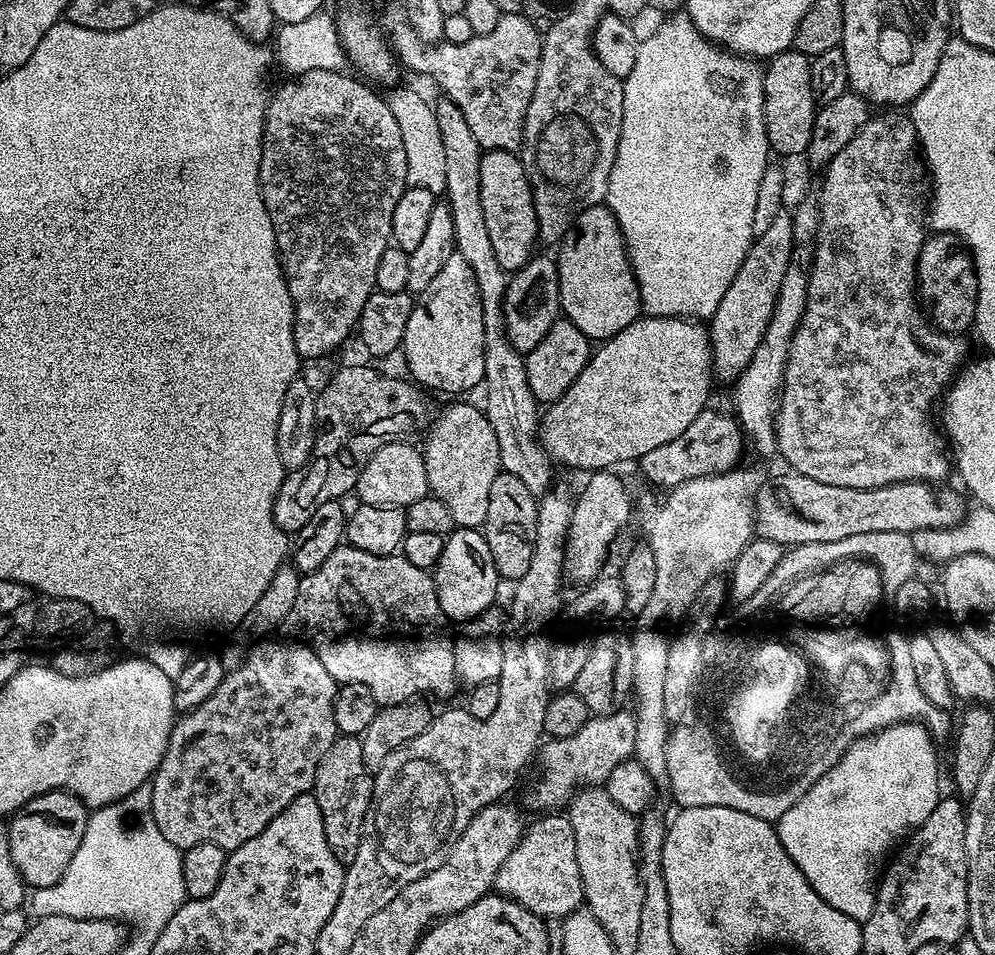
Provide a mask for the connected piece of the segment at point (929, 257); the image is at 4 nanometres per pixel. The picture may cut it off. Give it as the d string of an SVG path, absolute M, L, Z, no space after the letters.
M932 232L918 254L916 267L918 296L925 305L932 304L930 320L942 332L964 334L973 327L976 318L976 269L963 243L951 232Z

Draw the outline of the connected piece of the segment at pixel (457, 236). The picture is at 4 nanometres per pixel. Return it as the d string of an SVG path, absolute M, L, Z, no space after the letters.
M440 98L440 101L435 101L436 117L438 118L438 134L442 134L442 151L446 158L446 182L442 185L443 195L446 197L446 203L450 208L450 214L453 216L454 222L454 240L455 251L458 251L466 258L466 262L470 262L470 266L474 270L474 282L478 282L478 298L482 302L482 326L484 327L484 357L486 358L486 366L484 367L484 383L482 385L482 393L484 392L484 402L482 409L485 415L488 416L490 425L494 428L495 437L498 438L498 449L501 455L500 467L505 472L514 474L514 478L518 478L526 485L526 490L530 490L533 494L543 494L553 487L552 468L554 469L554 461L551 456L545 452L540 445L540 437L538 435L538 402L534 398L534 394L530 390L530 382L526 382L526 366L524 365L524 356L518 350L514 350L514 346L510 346L510 338L506 338L504 333L504 295L506 294L506 286L508 285L510 276L504 271L502 265L498 262L498 257L494 255L494 245L490 242L490 234L486 230L486 218L482 215L482 196L480 194L480 157L482 149L478 146L478 141L474 138L474 133L470 131L470 125L466 123L466 117L462 115L462 110L458 110L458 106L452 100Z

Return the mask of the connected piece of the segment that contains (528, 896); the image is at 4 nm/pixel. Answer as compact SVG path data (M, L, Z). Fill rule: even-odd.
M544 814L541 820L527 825L524 837L510 850L510 858L498 870L495 891L518 901L526 910L541 918L563 918L584 904L582 874L578 870L578 850L574 846L574 830L567 815Z

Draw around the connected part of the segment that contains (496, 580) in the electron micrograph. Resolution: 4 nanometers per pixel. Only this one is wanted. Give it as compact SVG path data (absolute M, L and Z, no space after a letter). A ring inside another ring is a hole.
M457 527L444 536L442 558L438 558L434 569L438 602L449 621L465 622L480 615L487 607L497 603L496 591L502 585L502 577L494 566L490 546L483 531Z

